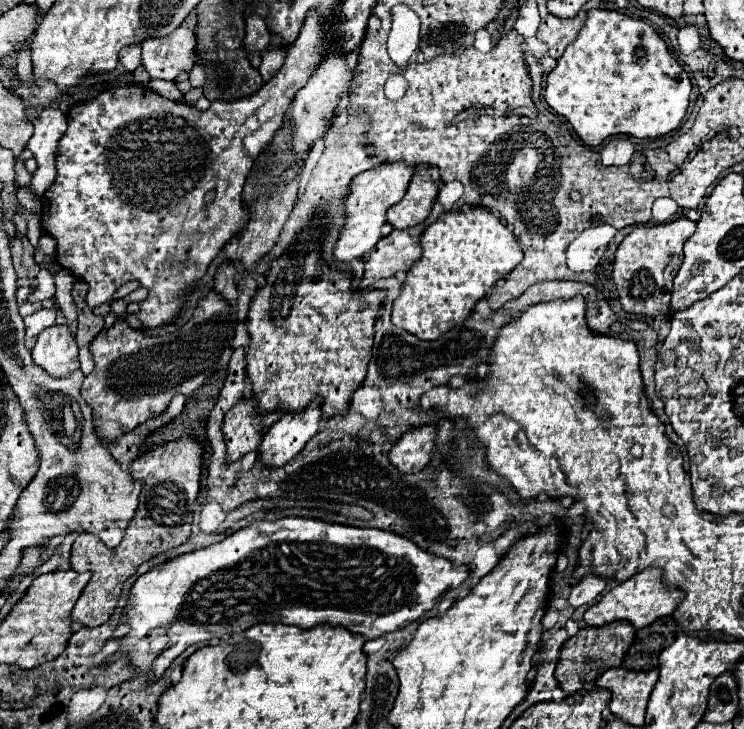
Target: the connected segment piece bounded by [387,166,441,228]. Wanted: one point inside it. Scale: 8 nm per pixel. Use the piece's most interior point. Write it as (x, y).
(423, 188)

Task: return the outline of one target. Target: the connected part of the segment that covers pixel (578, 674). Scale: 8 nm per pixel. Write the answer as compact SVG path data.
M627 620L611 622L611 624L605 624L599 628L593 628L593 626L581 628L579 634L569 638L561 648L561 656L559 656L559 662L555 668L555 678L561 686L561 690L565 694L575 694L579 690L593 690L597 678L605 670L621 666L623 654L631 646L633 638L635 638L635 628Z

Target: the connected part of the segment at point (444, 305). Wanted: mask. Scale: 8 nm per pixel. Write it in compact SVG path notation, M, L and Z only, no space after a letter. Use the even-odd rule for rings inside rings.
M485 206L443 212L421 234L421 248L423 256L407 270L405 284L393 302L391 314L397 328L421 340L435 340L441 332L461 324L475 308L475 302L487 296L489 288L523 258L523 250L513 232Z

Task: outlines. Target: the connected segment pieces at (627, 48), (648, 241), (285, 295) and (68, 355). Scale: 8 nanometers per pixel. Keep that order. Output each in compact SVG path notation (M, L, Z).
M595 8L587 12L583 32L569 44L557 60L555 70L547 76L545 100L561 116L565 116L575 134L587 146L599 146L605 138L615 134L629 134L635 138L657 138L673 132L683 122L689 108L691 80L683 66L669 54L661 36L643 20L625 16L617 10Z
M681 216L673 222L637 226L625 240L619 244L613 262L613 282L619 292L619 300L625 312L635 312L641 316L655 318L667 314L669 310L669 292L673 276L683 260L683 244L695 232L695 222Z
M301 232L295 246L271 264L267 286L257 290L249 308L247 330L251 342L247 348L247 378L253 386L253 400L257 402L259 416L267 416L271 412L297 414L303 412L315 398L323 398L323 420L345 414L353 392L363 384L367 374L373 346L373 324L383 298L383 290L353 294L349 272L321 266L317 232Z
M55 324L45 328L37 336L37 344L31 350L33 362L41 366L51 376L65 378L79 368L75 336L65 324Z

